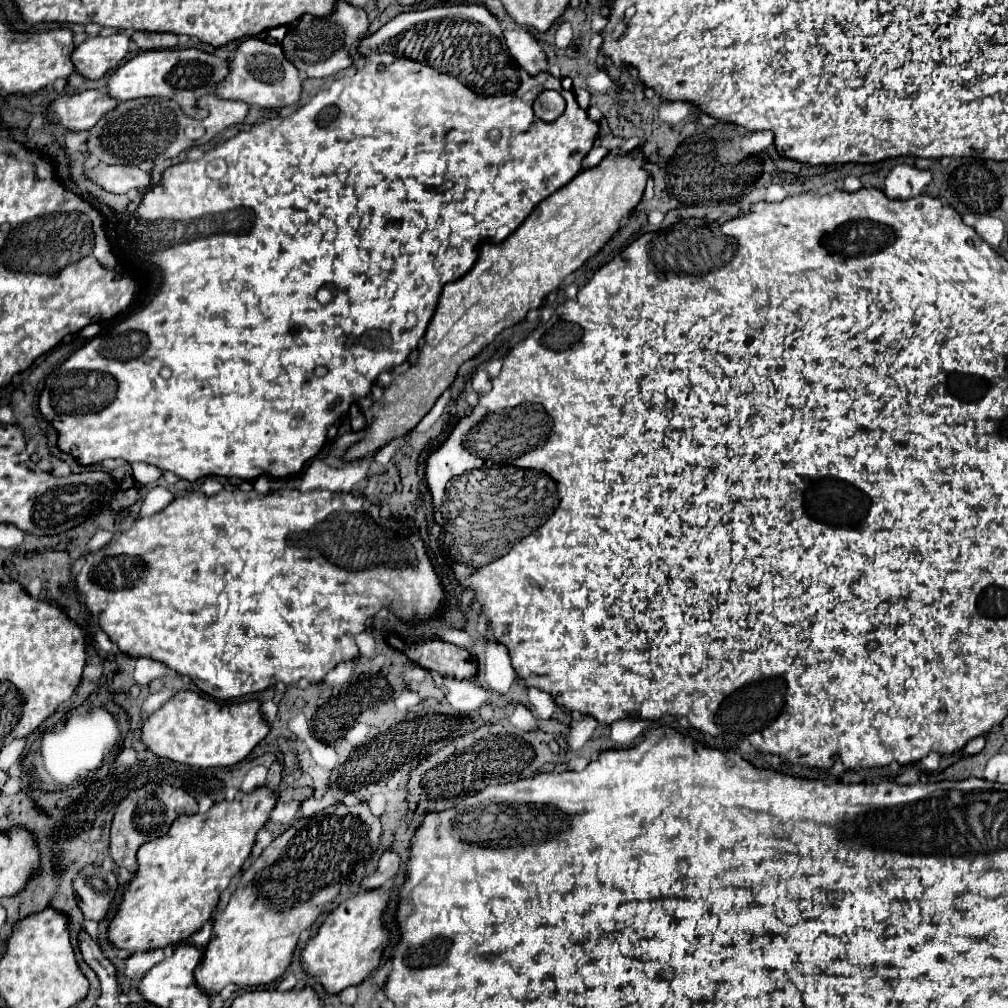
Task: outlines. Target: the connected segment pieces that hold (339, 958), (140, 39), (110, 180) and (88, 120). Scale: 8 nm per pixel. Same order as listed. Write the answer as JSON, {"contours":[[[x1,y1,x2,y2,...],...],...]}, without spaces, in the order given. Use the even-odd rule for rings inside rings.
{"contours":[[[373,888,357,892,353,898,345,900,327,916,317,936,313,936,305,950,301,952,303,968,317,976,323,988,331,994,345,990,347,986,361,984,379,964,385,950,385,937,389,938,389,930,383,926,383,914,391,900,391,890]],[[135,32,131,40,141,50,159,50,159,48,175,48,177,36,171,32]],[[101,164,89,170,89,176,109,192,125,194,129,190,147,188,151,182,151,174,137,168,137,166,107,166]],[[85,90,75,96,57,98,51,104,51,112,59,116,59,124,69,130,89,130,119,102,105,90]]]}

